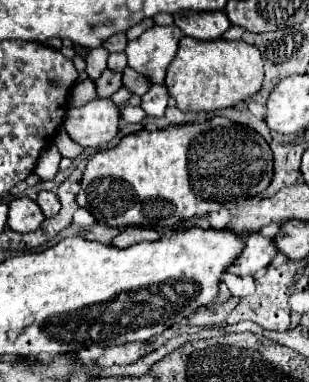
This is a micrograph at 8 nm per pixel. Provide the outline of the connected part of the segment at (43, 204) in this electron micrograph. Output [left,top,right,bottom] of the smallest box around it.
[36,191,60,217]

